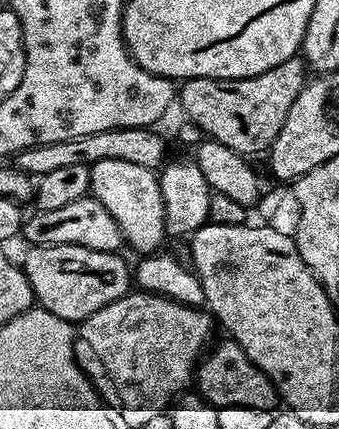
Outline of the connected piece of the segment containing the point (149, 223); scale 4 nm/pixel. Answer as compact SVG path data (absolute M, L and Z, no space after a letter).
M96 161L89 164L89 194L108 209L116 221L123 240L138 253L154 253L159 250L162 239L167 238L164 221L164 197L160 193L158 175L144 165L132 165L128 161Z

